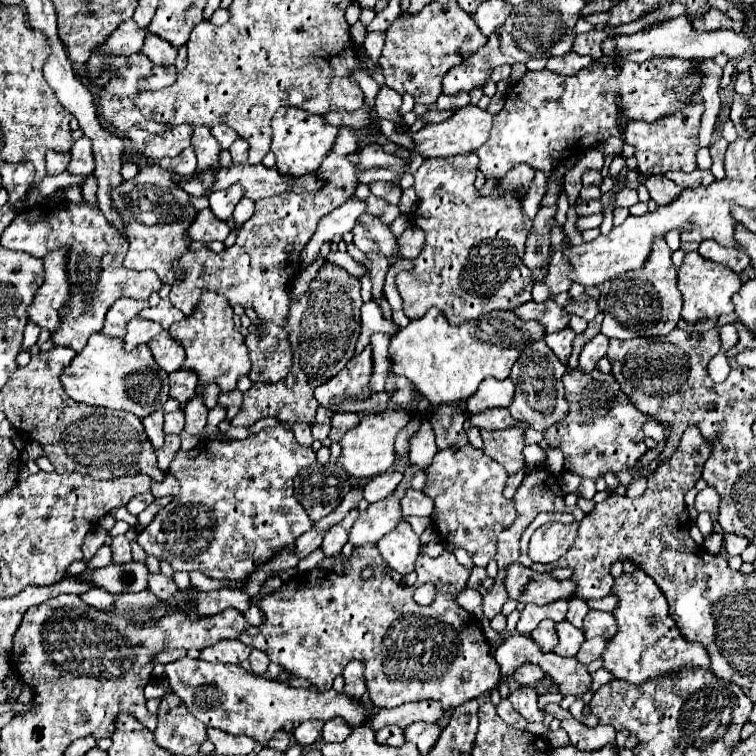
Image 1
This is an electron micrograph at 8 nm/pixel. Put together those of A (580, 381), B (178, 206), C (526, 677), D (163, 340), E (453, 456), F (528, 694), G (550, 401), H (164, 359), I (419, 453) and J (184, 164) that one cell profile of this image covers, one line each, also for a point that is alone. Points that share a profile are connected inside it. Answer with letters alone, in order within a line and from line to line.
A
B
C
D H
E
F
G
I
J

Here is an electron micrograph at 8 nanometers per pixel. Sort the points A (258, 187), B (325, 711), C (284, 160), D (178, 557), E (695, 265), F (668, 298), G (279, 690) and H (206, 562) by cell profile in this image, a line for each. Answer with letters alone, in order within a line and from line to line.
A
B G
C
D H
E
F

